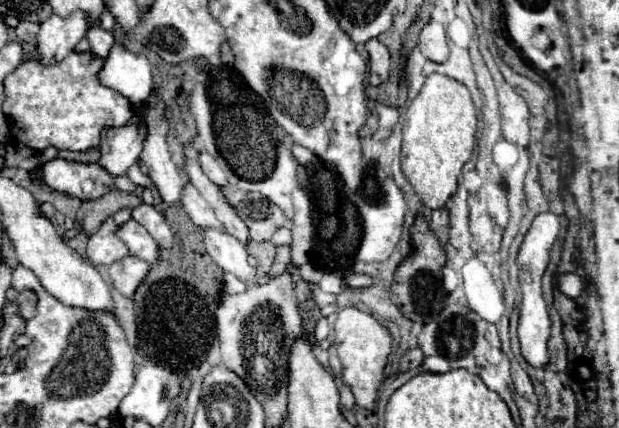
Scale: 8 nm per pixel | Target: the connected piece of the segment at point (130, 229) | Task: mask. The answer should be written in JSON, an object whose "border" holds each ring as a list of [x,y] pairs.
{"border":[[[129,219],[127,223],[119,225],[117,229],[117,237],[121,241],[127,243],[129,247],[129,255],[145,259],[147,263],[155,263],[159,257],[159,245],[155,243],[155,239],[147,233],[147,229],[143,225],[139,225],[135,219]]]}

